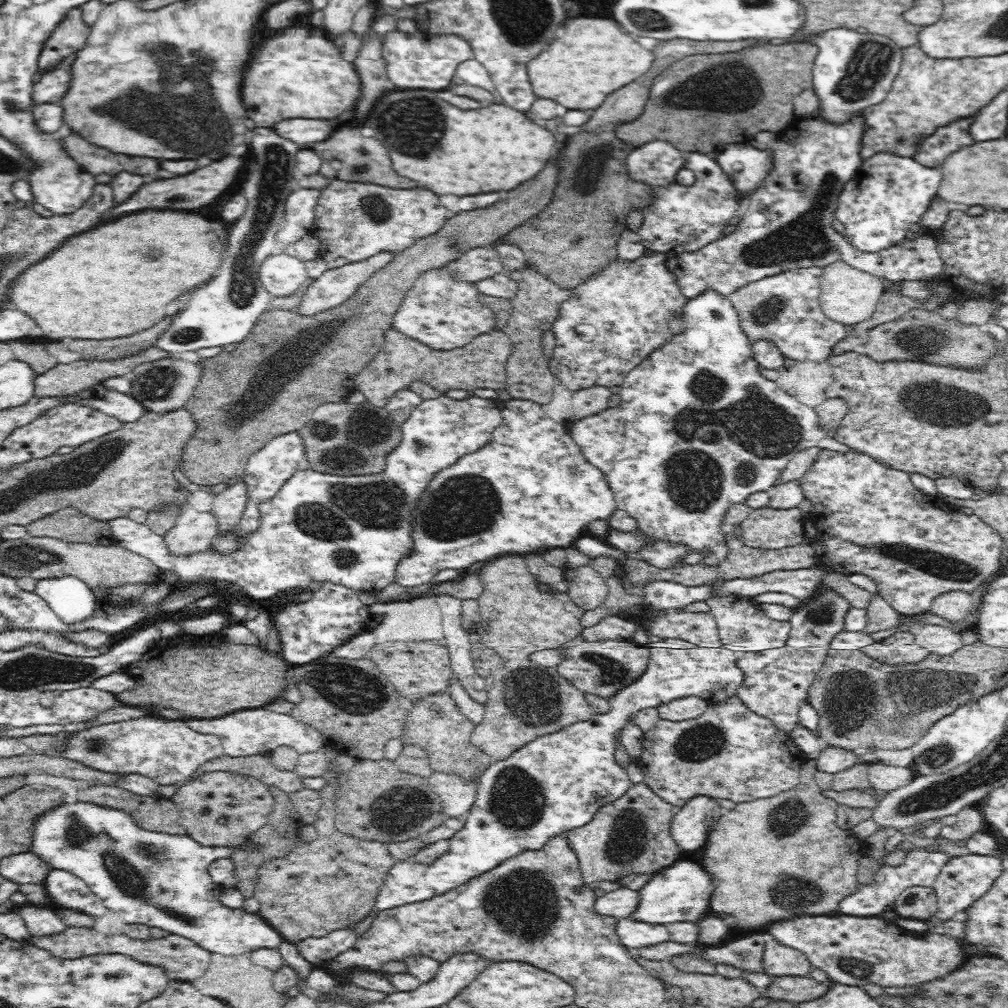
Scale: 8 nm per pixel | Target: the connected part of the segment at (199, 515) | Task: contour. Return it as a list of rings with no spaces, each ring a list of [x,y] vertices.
[[[191,504],[181,507],[176,524],[163,536],[173,558],[204,552],[217,538],[219,526],[211,511],[200,512]]]

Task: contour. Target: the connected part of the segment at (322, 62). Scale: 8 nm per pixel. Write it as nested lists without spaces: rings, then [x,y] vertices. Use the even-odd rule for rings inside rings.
[[[286,27],[280,32],[266,34],[264,42],[256,44],[252,52],[252,60],[244,72],[242,80],[242,100],[246,106],[246,114],[256,126],[270,128],[272,124],[286,118],[328,118],[333,119],[340,112],[348,110],[361,96],[361,80],[353,63],[344,60],[339,49],[326,40],[323,28]]]

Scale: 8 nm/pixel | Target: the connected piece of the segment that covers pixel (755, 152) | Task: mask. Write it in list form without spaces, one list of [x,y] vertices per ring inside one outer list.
[[[728,144],[728,148],[716,154],[716,161],[727,173],[736,191],[748,193],[756,191],[770,170],[769,149],[760,150],[755,146]]]

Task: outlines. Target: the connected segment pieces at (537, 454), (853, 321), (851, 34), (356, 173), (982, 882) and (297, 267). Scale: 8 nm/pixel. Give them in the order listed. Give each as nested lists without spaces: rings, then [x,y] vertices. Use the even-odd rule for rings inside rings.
[[[510,399],[502,402],[501,415],[503,420],[498,428],[494,429],[492,438],[480,450],[460,457],[451,467],[444,468],[435,477],[433,482],[427,487],[427,490],[420,495],[419,506],[416,508],[414,528],[412,536],[415,539],[415,550],[399,563],[395,574],[395,582],[400,586],[412,588],[412,586],[422,586],[428,582],[433,582],[433,576],[436,573],[444,572],[446,569],[464,570],[474,562],[484,562],[495,559],[503,554],[527,555],[532,553],[542,553],[552,548],[572,547],[575,540],[578,540],[592,520],[604,520],[612,516],[617,509],[614,493],[611,486],[608,485],[607,477],[596,465],[584,456],[582,449],[576,444],[572,435],[568,431],[567,422],[550,419],[542,405],[533,403],[532,400]]]
[[[842,260],[833,261],[823,270],[819,301],[825,318],[844,325],[856,325],[868,320],[877,310],[883,293],[882,280],[868,272],[857,270]]]
[[[834,28],[810,42],[819,48],[812,70],[813,89],[820,99],[818,109],[825,111],[830,120],[840,122],[848,112],[860,114],[865,108],[880,104],[891,91],[903,56],[891,38]]]
[[[341,125],[340,128],[328,137],[328,140],[318,142],[318,144],[312,146],[312,150],[322,160],[322,168],[319,170],[320,174],[330,180],[336,178],[346,182],[382,184],[382,186],[390,188],[414,188],[415,181],[396,174],[392,168],[388,150],[384,148],[384,144],[378,142],[376,138],[364,138],[360,129],[361,126]],[[376,174],[380,174],[380,178],[375,178]]]
[[[968,854],[951,858],[942,868],[940,874],[933,882],[933,889],[937,893],[936,918],[941,921],[949,921],[963,915],[973,902],[978,901],[986,894],[995,880],[1002,874],[1001,860],[998,856],[984,856],[981,854]]]
[[[285,250],[268,256],[260,266],[260,283],[272,298],[290,296],[307,278],[309,274],[306,262]]]

